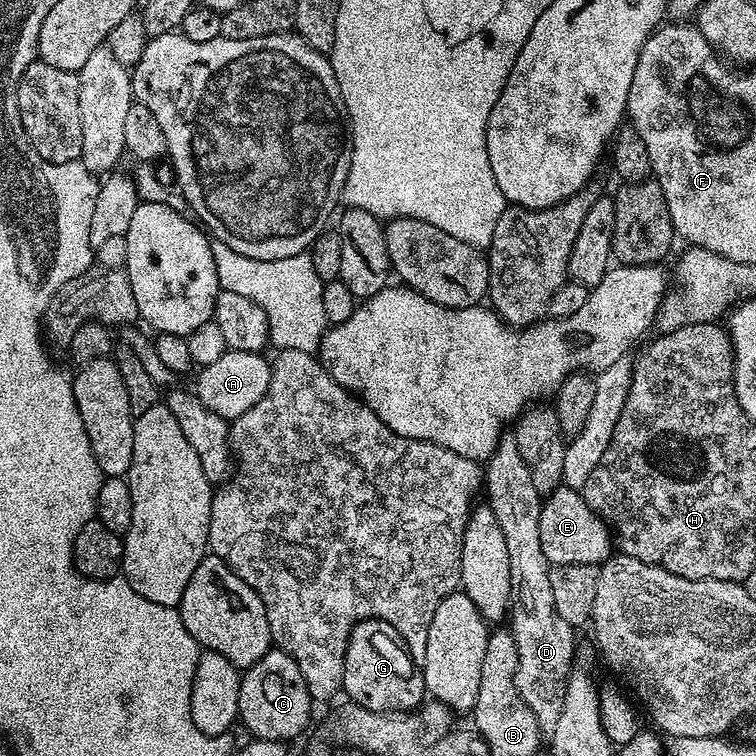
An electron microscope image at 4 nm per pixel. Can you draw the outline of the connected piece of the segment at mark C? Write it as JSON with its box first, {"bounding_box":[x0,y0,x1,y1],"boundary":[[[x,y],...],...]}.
{"bounding_box":[238,650,314,742],"boundary":[[[269,650],[241,675],[238,706],[239,723],[244,723],[255,739],[291,742],[307,726],[314,701],[298,662],[294,662],[290,654]]]}

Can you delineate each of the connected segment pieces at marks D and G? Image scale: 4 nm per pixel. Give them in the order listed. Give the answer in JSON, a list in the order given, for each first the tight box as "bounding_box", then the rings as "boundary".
[{"bounding_box":[483,435,578,734],"boundary":[[[505,435],[494,450],[494,454],[486,462],[484,468],[483,491],[488,491],[486,502],[494,510],[494,518],[498,518],[498,526],[502,526],[502,538],[506,538],[506,550],[510,554],[510,631],[518,646],[518,670],[516,685],[518,694],[522,694],[522,702],[530,706],[534,718],[538,722],[541,733],[551,734],[558,722],[558,714],[562,714],[562,702],[566,698],[568,675],[574,667],[574,653],[578,647],[577,633],[564,621],[554,606],[554,590],[550,587],[550,565],[546,554],[542,554],[542,538],[538,538],[538,518],[542,497],[534,490],[534,481],[530,478],[530,466],[518,454],[515,435]]]},{"bounding_box":[342,620,426,712],"boundary":[[[359,620],[353,626],[346,646],[342,692],[351,703],[379,712],[416,710],[426,699],[423,671],[384,620]]]}]

